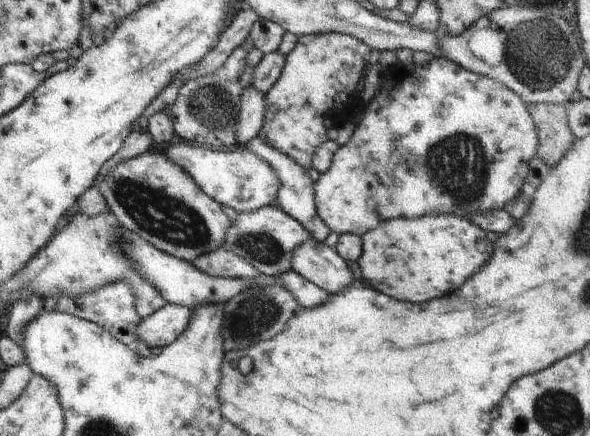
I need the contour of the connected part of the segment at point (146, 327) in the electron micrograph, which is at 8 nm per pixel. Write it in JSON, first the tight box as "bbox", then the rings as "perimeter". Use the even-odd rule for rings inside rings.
{"bbox":[138,304,194,348],"perimeter":[[[168,304],[150,318],[144,318],[138,326],[138,336],[142,342],[148,344],[148,348],[166,348],[174,344],[182,334],[190,328],[194,318],[194,310],[186,306]]]}

